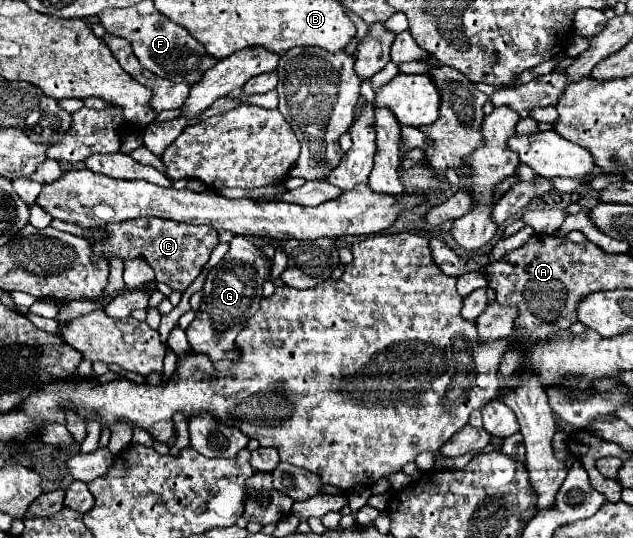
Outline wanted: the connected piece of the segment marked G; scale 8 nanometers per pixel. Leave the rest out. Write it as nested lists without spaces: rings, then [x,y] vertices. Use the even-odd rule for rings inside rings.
[[[233,237],[229,245],[231,247],[227,255],[207,275],[207,281],[203,287],[205,299],[197,311],[195,321],[185,331],[191,351],[205,353],[207,357],[211,357],[211,361],[239,359],[235,339],[239,335],[239,329],[243,329],[243,325],[247,323],[247,319],[257,313],[259,301],[263,297],[261,285],[269,279],[269,273],[271,273],[271,261],[249,239]]]

